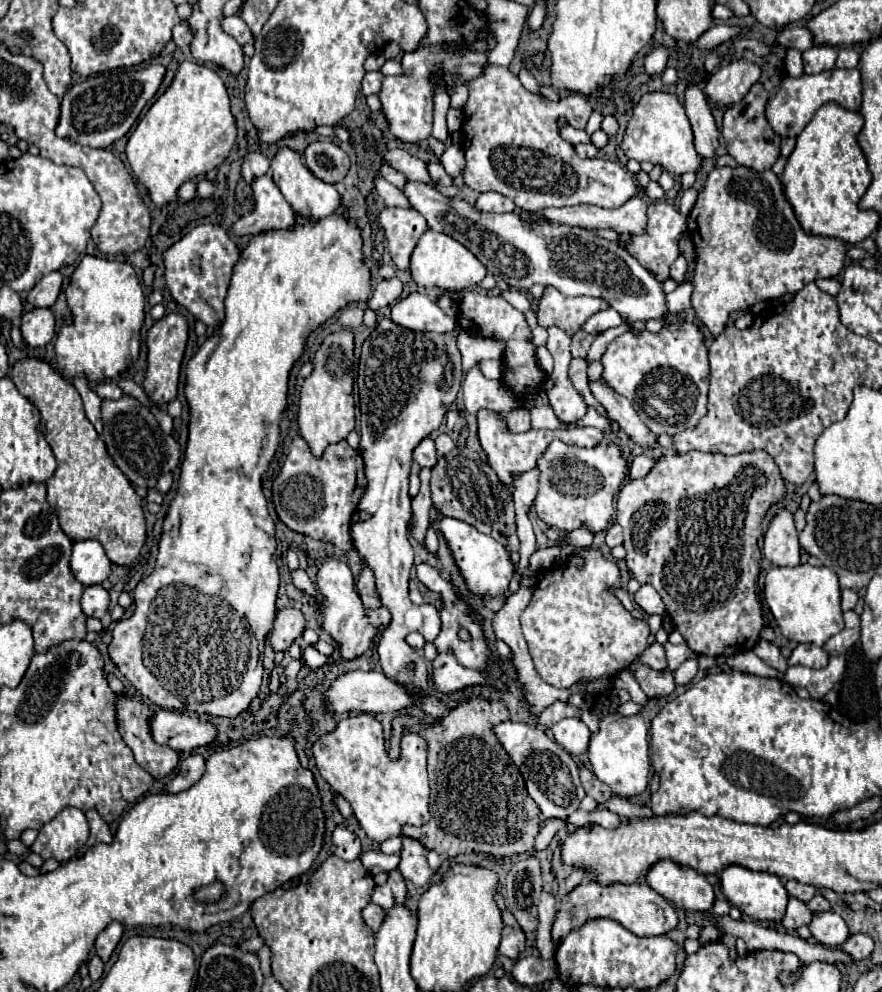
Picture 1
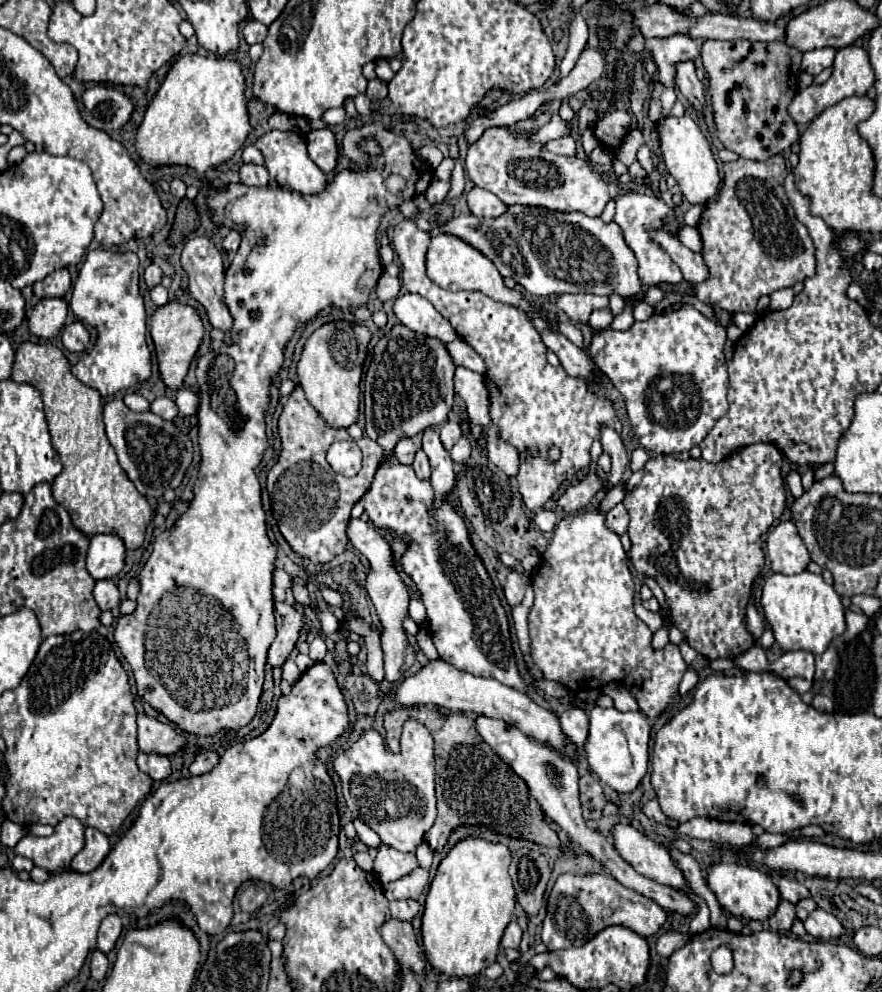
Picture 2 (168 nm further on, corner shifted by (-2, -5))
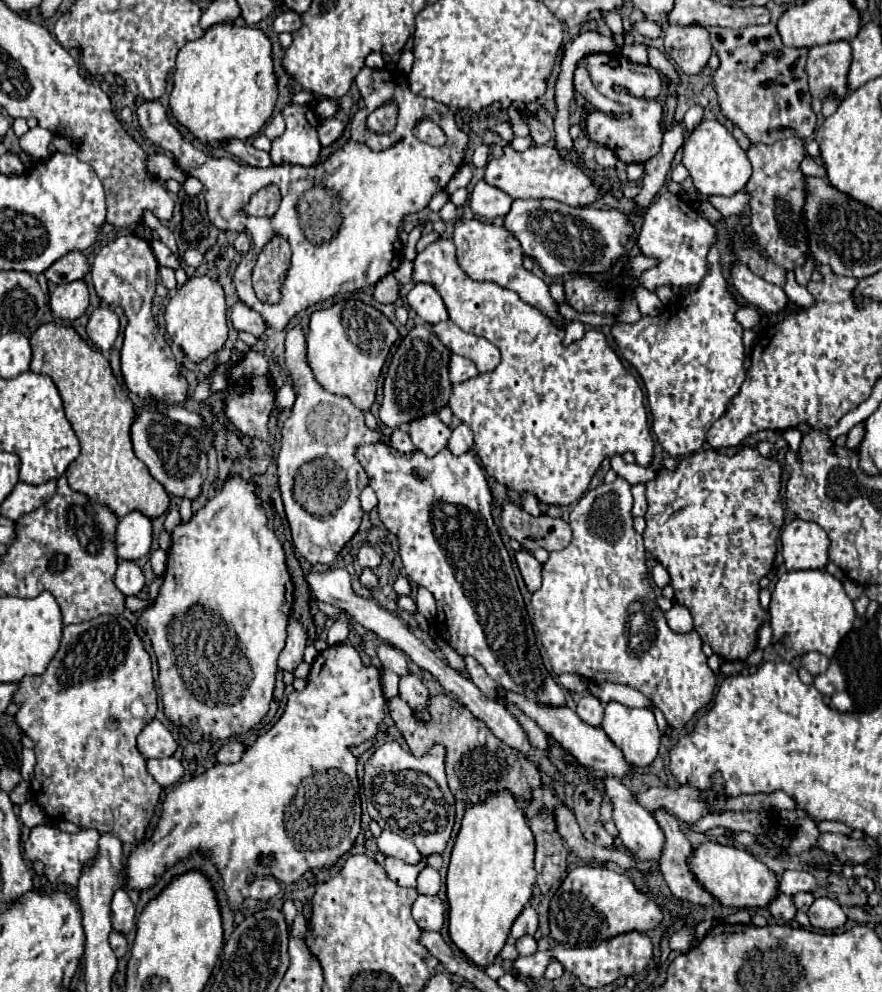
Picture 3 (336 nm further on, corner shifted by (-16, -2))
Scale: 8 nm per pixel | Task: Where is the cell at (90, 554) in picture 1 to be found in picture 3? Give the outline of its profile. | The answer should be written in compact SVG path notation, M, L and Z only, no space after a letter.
M132 511L120 519L116 529L116 549L120 559L136 561L148 555L152 545L152 519L140 511Z

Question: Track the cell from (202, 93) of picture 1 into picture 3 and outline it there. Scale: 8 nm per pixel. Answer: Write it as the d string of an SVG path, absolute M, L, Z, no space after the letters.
M216 23L208 27L200 39L188 41L176 57L174 89L170 95L172 115L184 127L188 127L198 139L206 143L224 141L232 137L248 141L250 137L258 135L266 125L266 121L272 117L276 97L278 97L278 85L274 75L272 43L262 29L234 23Z

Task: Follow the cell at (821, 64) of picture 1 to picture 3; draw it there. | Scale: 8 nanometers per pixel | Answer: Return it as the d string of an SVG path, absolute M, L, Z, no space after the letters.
M848 41L814 45L808 51L806 73L812 97L824 101L828 97L844 99L848 95L848 69L852 49Z

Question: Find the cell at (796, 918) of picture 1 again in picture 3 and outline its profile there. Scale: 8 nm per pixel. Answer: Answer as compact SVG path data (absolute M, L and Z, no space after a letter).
M778 893L776 899L772 899L768 903L768 911L772 913L772 917L776 919L784 919L784 921L792 921L796 915L796 907L792 903L792 899L784 893Z

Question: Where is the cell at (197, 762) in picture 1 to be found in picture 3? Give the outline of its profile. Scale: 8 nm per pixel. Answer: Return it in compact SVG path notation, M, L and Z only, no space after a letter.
M230 741L230 743L226 743L226 745L218 751L216 761L218 761L218 763L236 763L236 761L240 761L244 749L246 749L246 747L244 747L242 743Z

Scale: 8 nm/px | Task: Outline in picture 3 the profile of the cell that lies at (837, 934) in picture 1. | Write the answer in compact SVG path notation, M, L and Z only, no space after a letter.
M818 897L808 909L808 919L814 929L834 931L846 923L846 915L836 901L830 897Z

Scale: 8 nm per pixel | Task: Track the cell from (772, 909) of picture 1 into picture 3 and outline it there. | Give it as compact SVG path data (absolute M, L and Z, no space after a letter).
M714 839L700 843L694 847L692 857L688 857L688 867L692 869L692 875L700 885L720 901L724 907L736 907L736 909L764 909L778 891L778 879L776 875L754 855L750 855L744 849L722 845Z

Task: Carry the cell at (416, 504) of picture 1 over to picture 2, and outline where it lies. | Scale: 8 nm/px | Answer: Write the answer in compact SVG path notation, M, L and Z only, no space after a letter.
M422 450L416 454L416 458L412 462L412 468L414 468L418 478L430 478L430 464L428 464L428 458Z

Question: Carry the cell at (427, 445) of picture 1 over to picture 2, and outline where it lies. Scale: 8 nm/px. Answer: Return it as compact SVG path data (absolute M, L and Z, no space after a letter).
M404 438L404 440L400 440L398 444L396 444L396 448L394 448L394 456L402 462L402 464L412 464L412 460L414 460L414 452L418 452L418 444L416 442L412 442L410 438Z

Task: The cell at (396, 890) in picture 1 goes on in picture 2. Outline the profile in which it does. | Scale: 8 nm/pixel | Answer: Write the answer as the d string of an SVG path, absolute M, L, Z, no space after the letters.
M392 900L390 902L390 916L396 920L412 920L420 910L416 900Z

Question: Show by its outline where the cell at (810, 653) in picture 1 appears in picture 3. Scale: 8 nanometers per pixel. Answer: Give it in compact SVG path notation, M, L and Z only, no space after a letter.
M806 653L802 657L802 667L810 673L810 675L819 675L824 673L830 663L830 659L820 653Z

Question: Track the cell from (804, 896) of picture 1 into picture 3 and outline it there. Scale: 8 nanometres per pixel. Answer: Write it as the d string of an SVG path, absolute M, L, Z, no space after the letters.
M784 871L782 879L778 881L778 889L784 895L794 895L800 891L816 891L816 879L808 871Z

